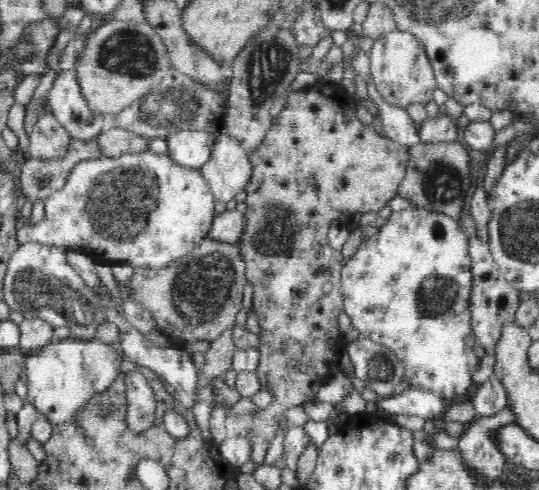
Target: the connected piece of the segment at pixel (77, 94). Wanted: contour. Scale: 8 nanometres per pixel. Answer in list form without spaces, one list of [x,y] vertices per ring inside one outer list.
[[[66,70],[57,76],[44,105],[55,116],[55,120],[64,131],[67,131],[73,141],[89,141],[105,130],[105,116],[91,111],[84,95],[81,93],[79,84],[75,81],[75,72],[73,70]]]

